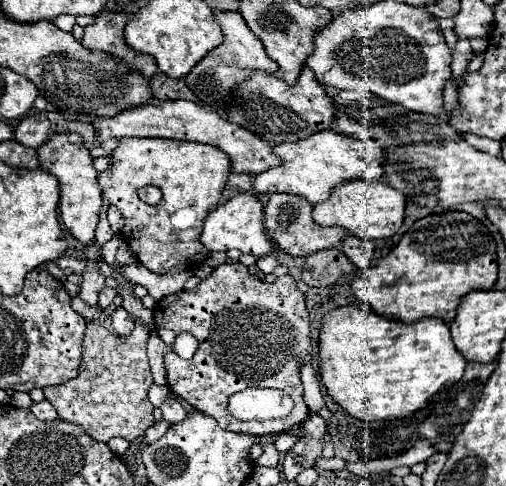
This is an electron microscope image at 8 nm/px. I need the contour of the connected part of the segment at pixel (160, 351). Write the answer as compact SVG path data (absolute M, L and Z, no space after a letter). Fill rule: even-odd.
M151 332L149 342L147 342L147 356L149 356L149 366L153 372L153 382L155 384L167 384L167 372L163 366L163 358L167 354L167 346L163 344L161 336L157 332Z

